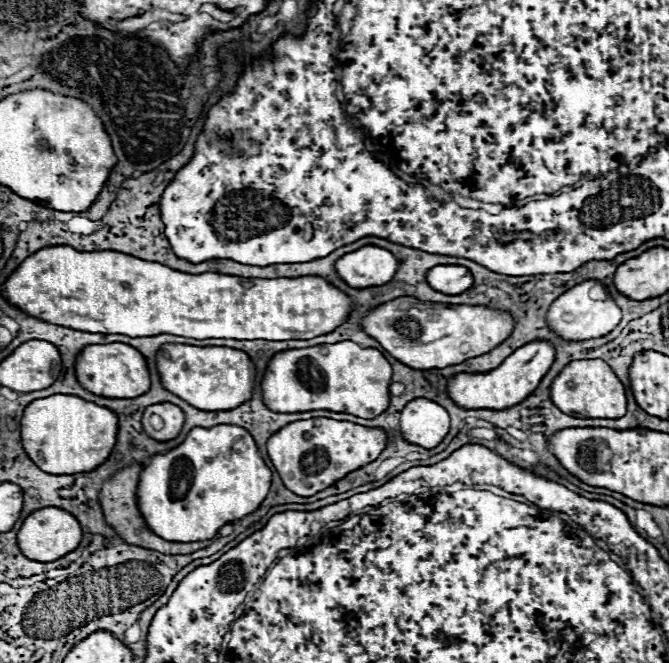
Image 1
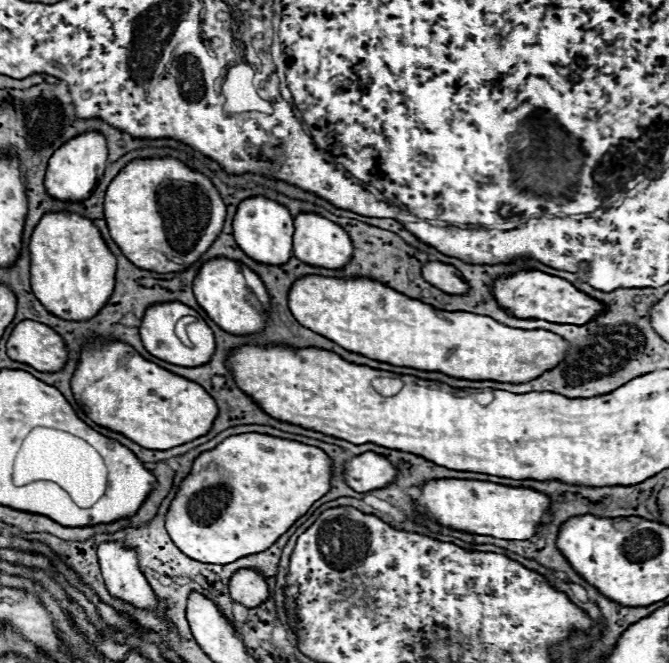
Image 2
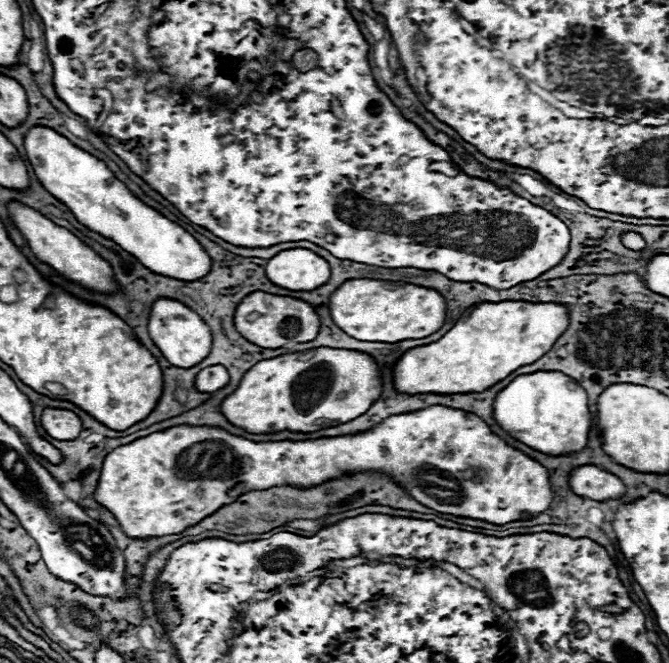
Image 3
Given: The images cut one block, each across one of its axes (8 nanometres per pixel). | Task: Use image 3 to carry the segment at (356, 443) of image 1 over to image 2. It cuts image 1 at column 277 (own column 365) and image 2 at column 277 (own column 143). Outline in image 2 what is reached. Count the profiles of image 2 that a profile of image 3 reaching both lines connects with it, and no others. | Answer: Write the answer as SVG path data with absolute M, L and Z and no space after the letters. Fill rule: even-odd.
M256 432L228 436L216 448L202 452L194 460L190 474L182 480L174 500L170 502L166 514L166 530L174 544L186 556L208 564L230 564L238 558L264 552L300 516L304 516L316 500L320 500L330 490L330 470L332 460L320 448L302 442L292 442ZM218 466L230 472L228 486L220 486L220 472L216 470ZM204 490L208 490L208 498L196 498L200 496L198 492Z

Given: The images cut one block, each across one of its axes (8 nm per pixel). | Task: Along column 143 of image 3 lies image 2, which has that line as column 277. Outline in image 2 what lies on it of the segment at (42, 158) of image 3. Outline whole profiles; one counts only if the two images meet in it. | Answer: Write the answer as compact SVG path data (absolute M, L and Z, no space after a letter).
M250 196L238 204L234 216L234 240L238 246L256 262L262 264L284 264L292 256L292 214L286 206L264 198L264 196Z

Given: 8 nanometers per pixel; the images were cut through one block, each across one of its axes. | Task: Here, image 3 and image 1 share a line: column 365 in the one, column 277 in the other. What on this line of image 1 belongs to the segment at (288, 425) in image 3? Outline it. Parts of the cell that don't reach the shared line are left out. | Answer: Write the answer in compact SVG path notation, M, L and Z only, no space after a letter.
M346 340L338 344L318 344L310 348L278 352L268 362L260 388L262 388L262 398L266 408L272 412L292 414L292 412L310 412L310 410L330 410L330 412L346 412L370 420L380 416L390 404L390 390L388 390L392 382L390 378L392 378L392 366L378 350L362 348Z

